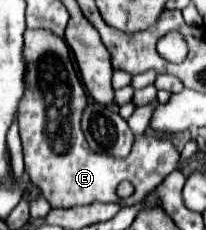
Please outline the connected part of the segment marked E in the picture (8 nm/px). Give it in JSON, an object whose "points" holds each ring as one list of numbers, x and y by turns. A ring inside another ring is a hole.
{"points":[[26,29,24,63,26,89,24,101,20,101,18,109,24,163,32,183,42,191,42,197,52,207,68,209,76,205,90,205,94,201,132,207,140,203,148,195,148,191,156,189,164,181,164,177,176,169,180,155,174,145,166,139,156,139,148,135,134,141,132,153,126,159,116,159,90,151,80,129,80,117,86,105,86,89,78,81,70,61,70,49,60,37,40,29],[122,181,130,181,134,185,134,193,126,199,116,195,116,187]]}

